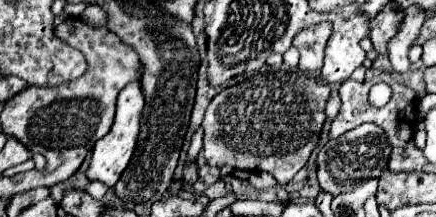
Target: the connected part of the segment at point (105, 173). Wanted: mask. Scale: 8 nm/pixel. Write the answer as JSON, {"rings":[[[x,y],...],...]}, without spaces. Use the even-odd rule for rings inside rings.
{"rings":[[[135,81],[135,83],[129,83],[121,93],[119,93],[119,99],[117,99],[117,115],[115,115],[115,123],[111,127],[111,131],[99,139],[93,147],[93,155],[91,155],[91,163],[89,163],[89,169],[85,171],[87,179],[89,181],[101,181],[105,183],[109,189],[115,187],[115,183],[119,181],[123,169],[127,167],[127,163],[131,161],[133,157],[133,151],[135,151],[135,143],[137,143],[137,135],[139,135],[139,121],[141,121],[141,111],[145,107],[145,97],[141,93],[141,81]]]}

